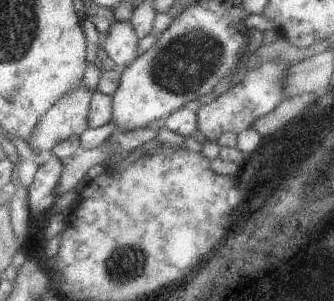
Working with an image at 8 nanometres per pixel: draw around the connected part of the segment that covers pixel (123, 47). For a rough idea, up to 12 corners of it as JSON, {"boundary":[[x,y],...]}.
{"boundary":[[113,20],[102,48],[115,66],[137,57],[128,21]]}

